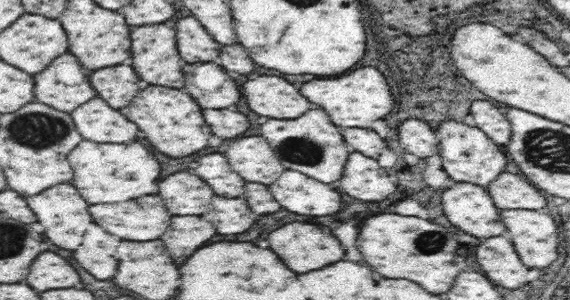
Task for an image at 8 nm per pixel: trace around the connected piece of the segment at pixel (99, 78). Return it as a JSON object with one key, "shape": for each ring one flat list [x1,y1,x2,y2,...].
{"shape":[[130,63,98,69,90,73,90,85,112,109,126,109,134,97,148,85,138,77]]}

